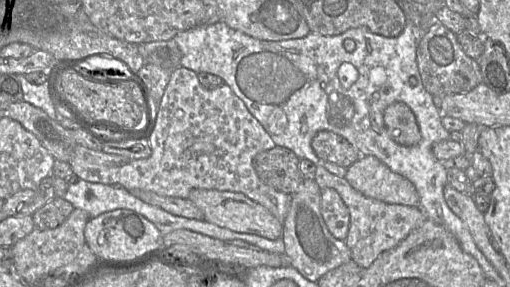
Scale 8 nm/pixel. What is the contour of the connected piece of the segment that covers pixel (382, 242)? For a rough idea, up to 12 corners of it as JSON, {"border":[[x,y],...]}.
{"border":[[316,168],[320,190],[338,192],[350,214],[345,244],[366,270],[426,216],[385,203]]}

